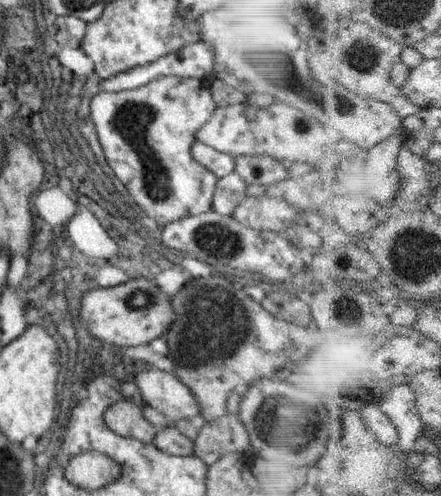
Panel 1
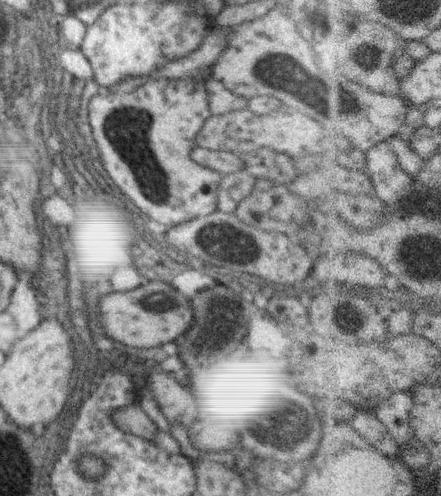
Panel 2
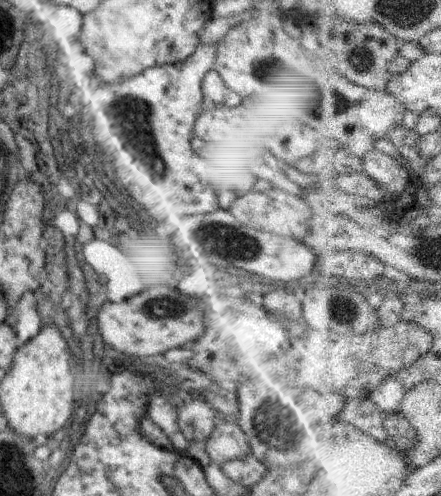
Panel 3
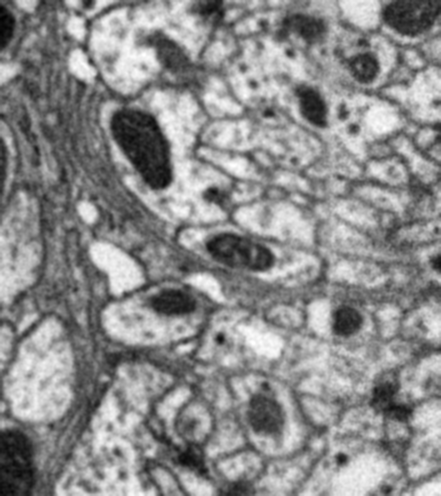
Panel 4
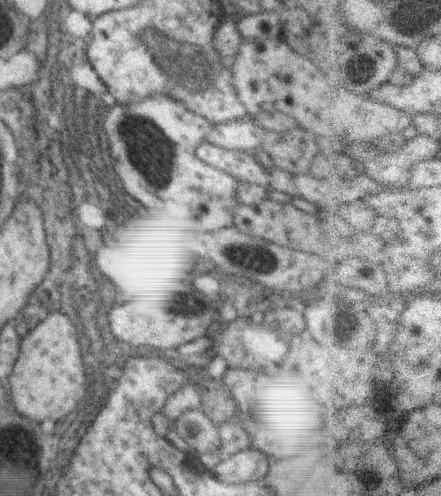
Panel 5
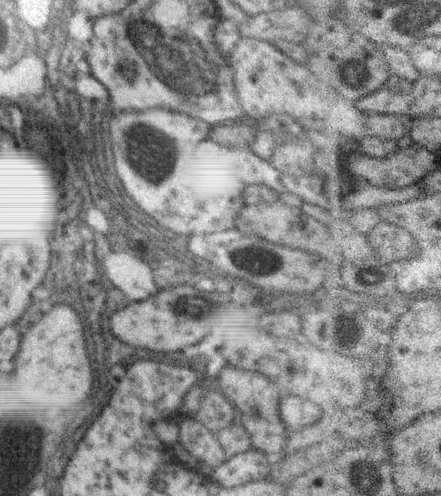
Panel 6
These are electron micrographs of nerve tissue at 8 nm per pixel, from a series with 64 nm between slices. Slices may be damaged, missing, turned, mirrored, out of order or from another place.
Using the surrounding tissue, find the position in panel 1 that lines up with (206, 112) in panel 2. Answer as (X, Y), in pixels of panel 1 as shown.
(208, 110)

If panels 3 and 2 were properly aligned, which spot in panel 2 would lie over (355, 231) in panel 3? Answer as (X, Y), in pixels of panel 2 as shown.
(358, 235)

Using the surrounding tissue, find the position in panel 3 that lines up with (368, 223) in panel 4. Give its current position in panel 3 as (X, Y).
(364, 217)

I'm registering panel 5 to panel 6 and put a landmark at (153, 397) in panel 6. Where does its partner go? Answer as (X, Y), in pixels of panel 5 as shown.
(156, 393)

